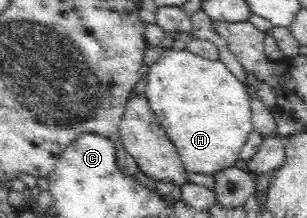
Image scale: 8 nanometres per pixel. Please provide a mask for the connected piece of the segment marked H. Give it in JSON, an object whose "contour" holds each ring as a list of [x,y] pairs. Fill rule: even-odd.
{"contour":[[[170,47],[162,53],[158,61],[149,67],[144,88],[151,102],[152,111],[159,119],[166,135],[174,144],[183,168],[194,173],[211,175],[214,171],[234,167],[238,159],[244,157],[243,147],[248,136],[254,132],[250,112],[250,99],[253,89],[232,72],[222,60],[208,60],[186,49]]]}

